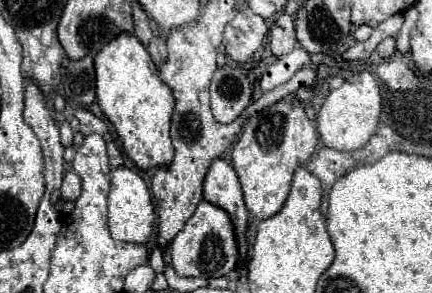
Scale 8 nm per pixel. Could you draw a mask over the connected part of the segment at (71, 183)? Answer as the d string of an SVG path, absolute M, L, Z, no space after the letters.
M67 171L61 185L61 201L75 201L81 195L81 179L75 171Z

